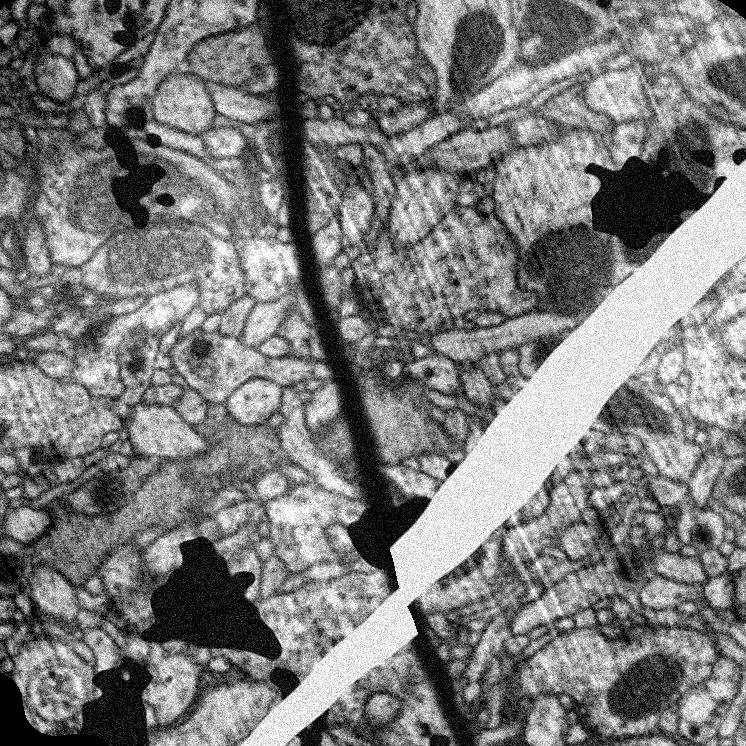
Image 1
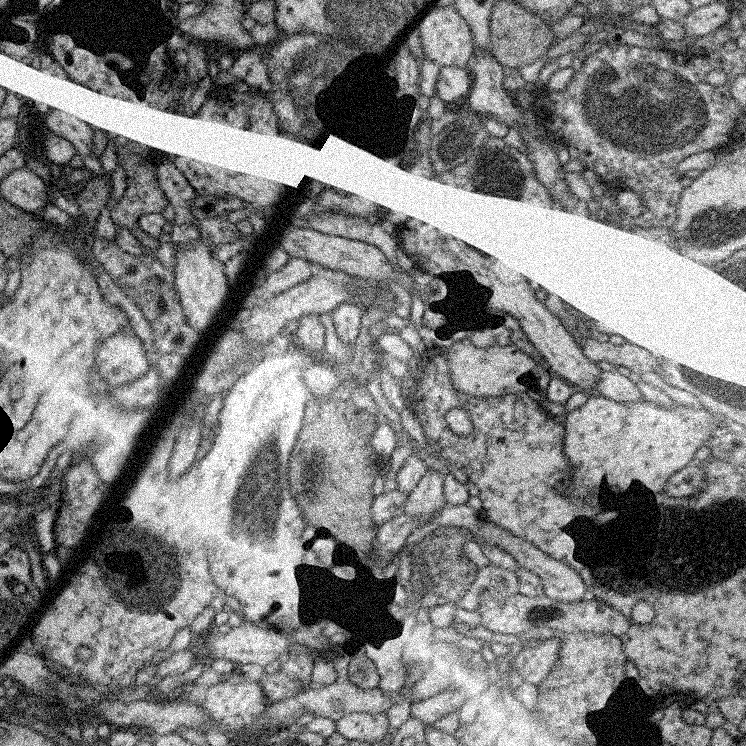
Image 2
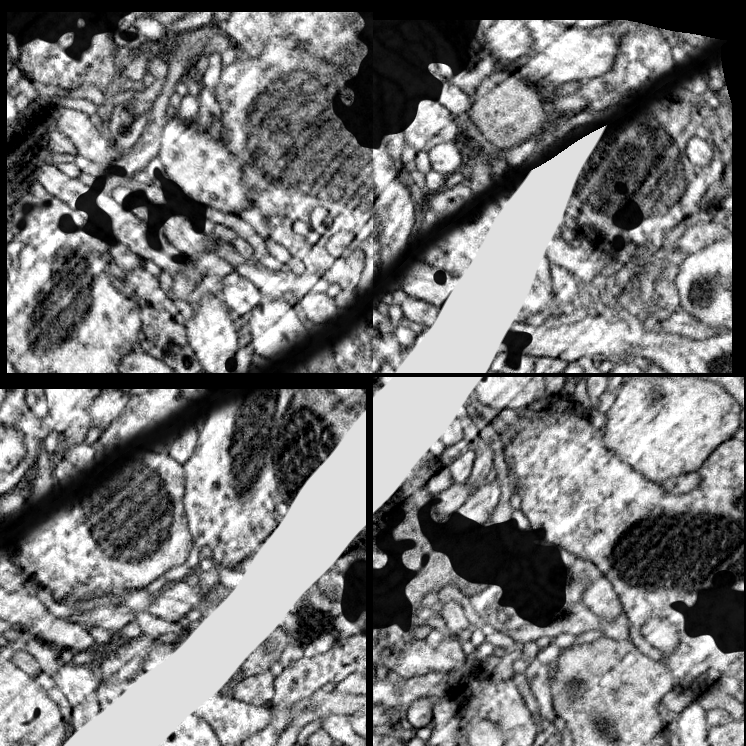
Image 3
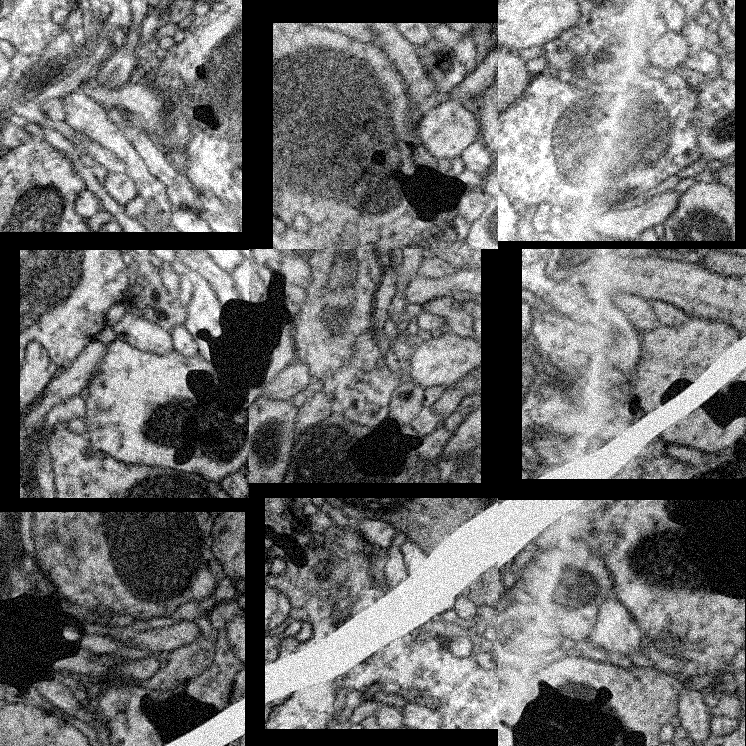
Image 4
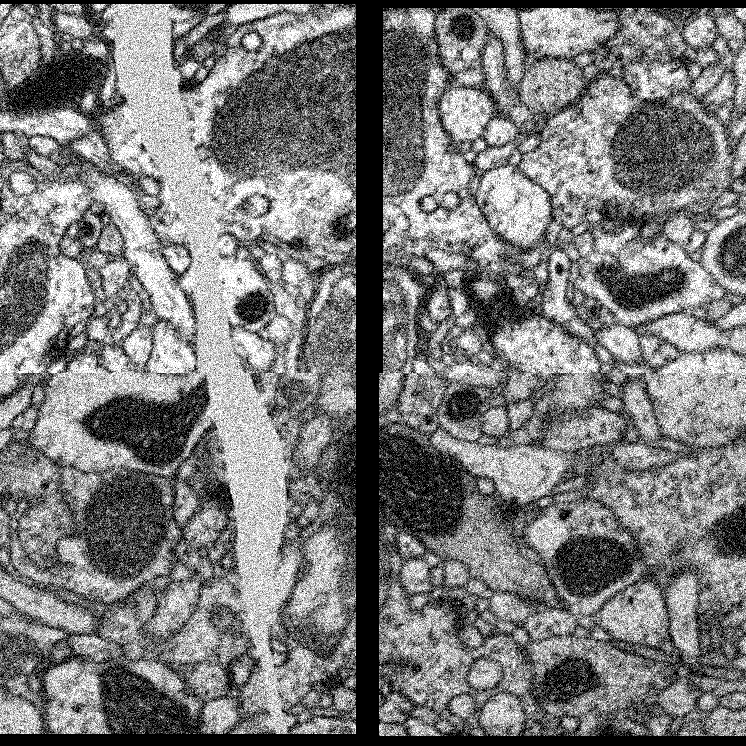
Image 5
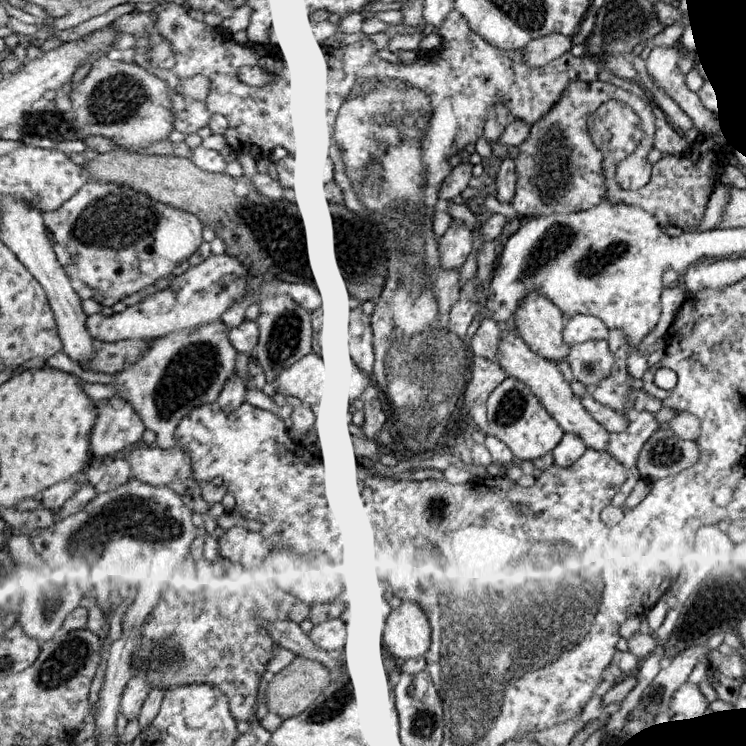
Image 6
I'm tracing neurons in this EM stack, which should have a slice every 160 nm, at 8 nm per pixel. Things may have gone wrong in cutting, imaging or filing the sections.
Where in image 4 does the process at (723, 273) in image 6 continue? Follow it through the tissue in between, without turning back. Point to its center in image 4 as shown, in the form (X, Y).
(32, 380)

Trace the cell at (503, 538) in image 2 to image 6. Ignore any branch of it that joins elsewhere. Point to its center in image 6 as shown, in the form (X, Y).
(45, 177)

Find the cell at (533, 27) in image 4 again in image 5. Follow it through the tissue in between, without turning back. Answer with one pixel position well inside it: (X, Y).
(560, 27)

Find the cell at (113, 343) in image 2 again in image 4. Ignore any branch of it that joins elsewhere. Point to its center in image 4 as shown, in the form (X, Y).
(138, 332)

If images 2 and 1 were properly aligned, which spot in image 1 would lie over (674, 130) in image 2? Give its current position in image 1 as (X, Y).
(349, 1)

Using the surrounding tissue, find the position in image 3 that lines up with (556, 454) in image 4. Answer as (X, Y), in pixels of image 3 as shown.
(548, 485)

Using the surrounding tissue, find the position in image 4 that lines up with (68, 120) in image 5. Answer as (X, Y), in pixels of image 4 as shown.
(87, 84)

